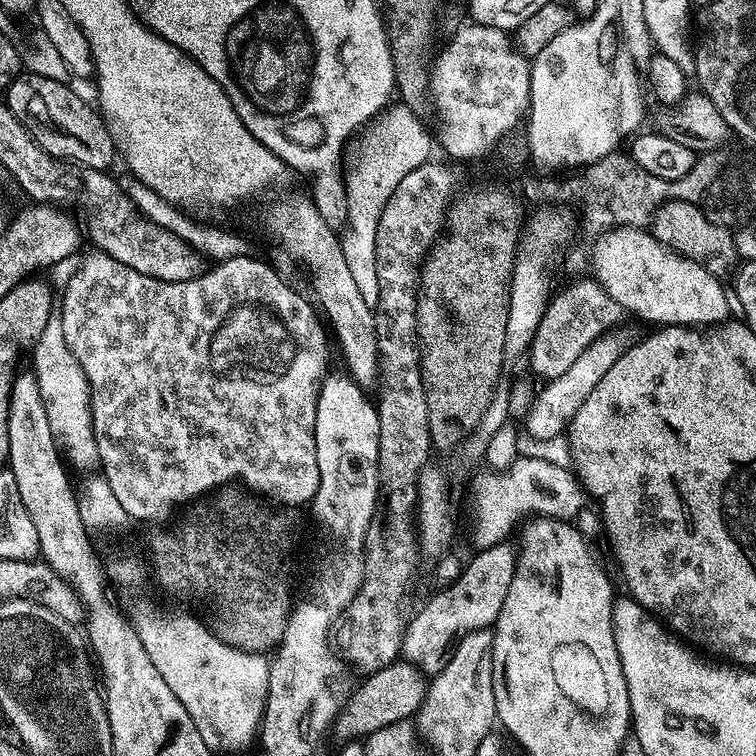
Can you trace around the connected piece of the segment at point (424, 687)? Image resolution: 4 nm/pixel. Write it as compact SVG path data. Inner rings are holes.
M403 658L387 664L382 670L367 673L363 679L364 684L355 685L352 696L334 725L335 735L340 735L344 742L366 738L382 730L382 726L394 726L394 722L412 720L426 698L430 683L429 677L420 668Z

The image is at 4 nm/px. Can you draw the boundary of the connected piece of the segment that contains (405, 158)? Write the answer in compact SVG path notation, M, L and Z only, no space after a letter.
M404 102L393 103L391 107L380 113L375 121L376 132L384 136L380 145L372 152L372 157L364 164L364 176L348 176L346 191L349 195L348 233L343 234L340 248L344 251L346 266L350 266L350 278L358 285L358 291L366 306L375 309L378 302L378 258L376 257L376 231L382 210L394 194L398 182L410 174L418 166L429 163L432 152L432 140L424 129L413 109Z

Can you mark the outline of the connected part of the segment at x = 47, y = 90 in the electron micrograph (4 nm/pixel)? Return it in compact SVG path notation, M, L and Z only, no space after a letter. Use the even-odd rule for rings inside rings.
M22 72L7 88L4 99L8 109L26 126L33 140L46 153L85 168L107 171L118 154L107 121L93 105L91 107L66 85L65 81Z

